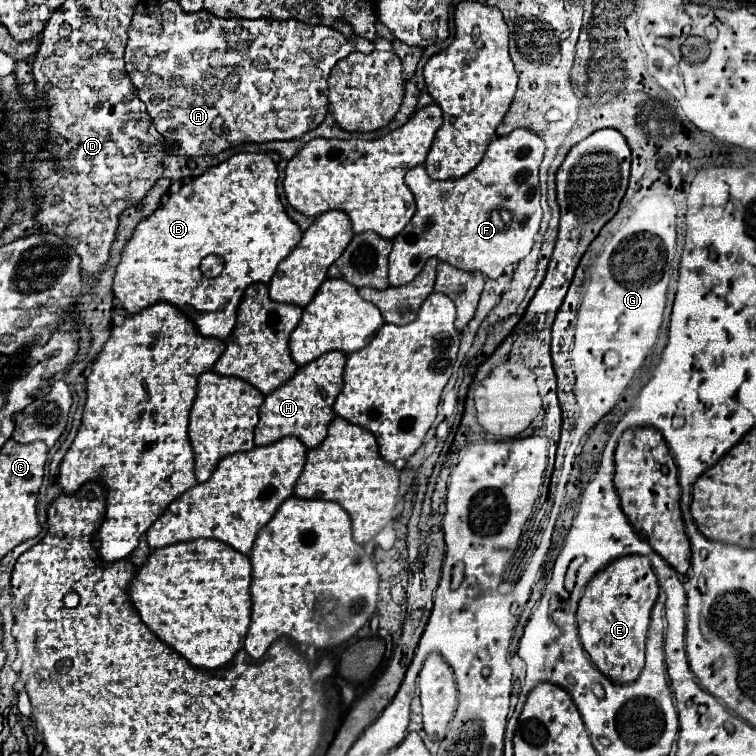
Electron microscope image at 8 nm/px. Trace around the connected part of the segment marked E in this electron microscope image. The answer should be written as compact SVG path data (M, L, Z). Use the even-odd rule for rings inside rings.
M622 556L602 568L586 586L578 606L578 630L584 650L598 670L614 682L634 682L644 668L644 640L650 610L660 594L652 564L646 556Z

